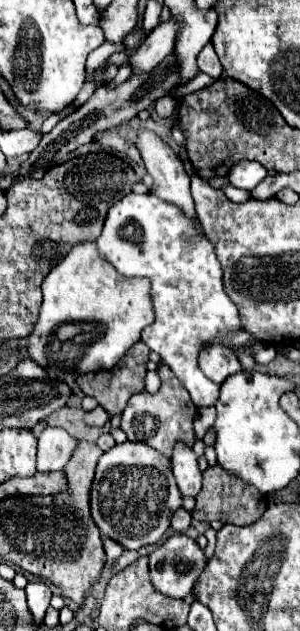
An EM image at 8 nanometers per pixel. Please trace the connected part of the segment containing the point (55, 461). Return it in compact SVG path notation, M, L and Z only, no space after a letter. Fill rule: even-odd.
M47 426L39 436L37 470L39 472L63 470L67 460L71 458L75 444L77 444L77 440L73 440L73 436L69 436L65 430Z

